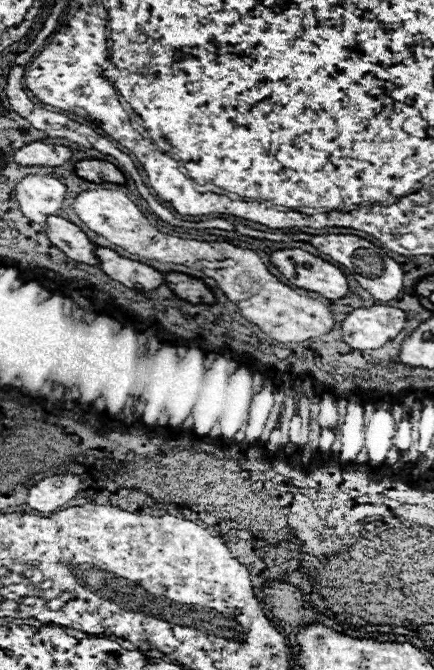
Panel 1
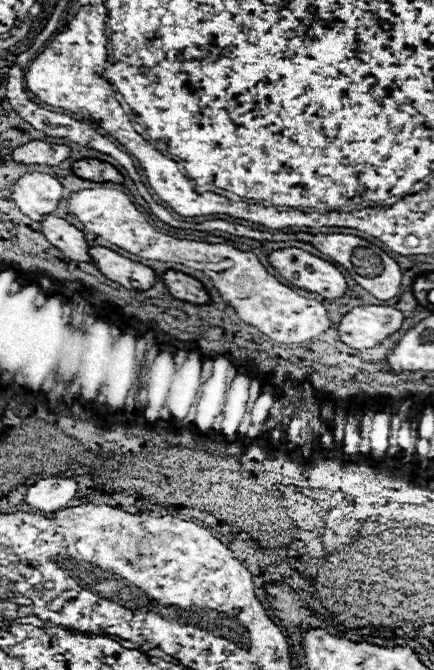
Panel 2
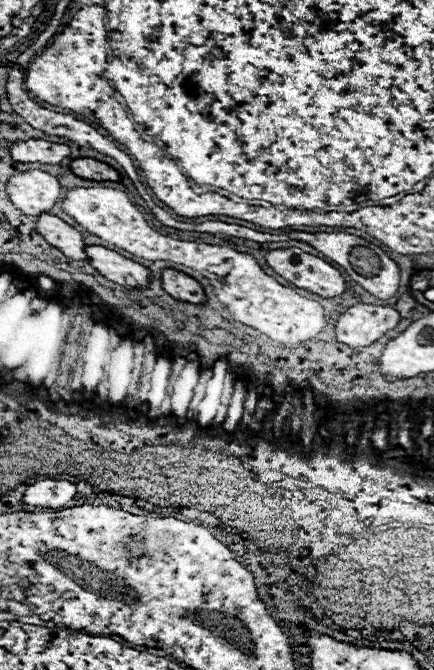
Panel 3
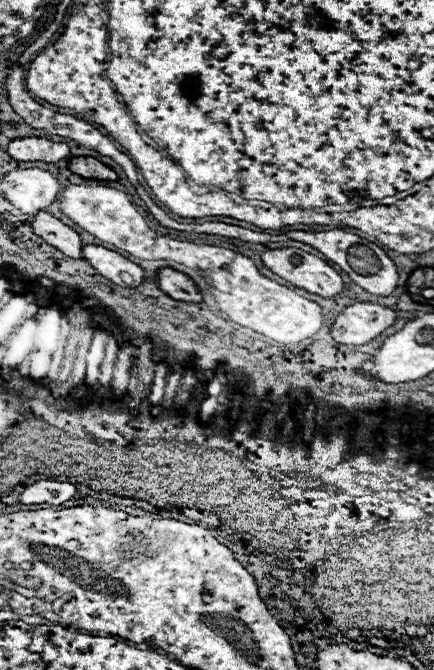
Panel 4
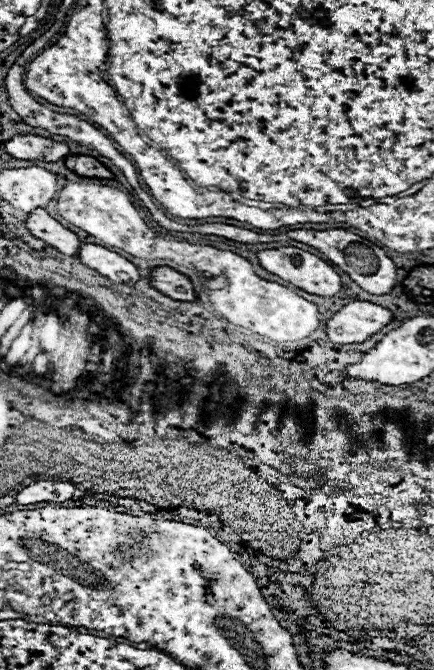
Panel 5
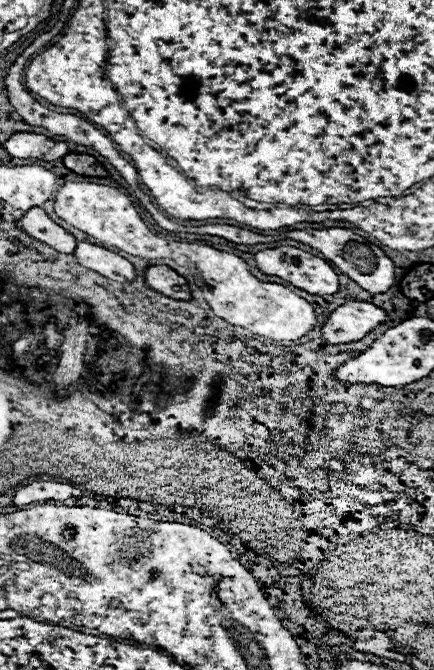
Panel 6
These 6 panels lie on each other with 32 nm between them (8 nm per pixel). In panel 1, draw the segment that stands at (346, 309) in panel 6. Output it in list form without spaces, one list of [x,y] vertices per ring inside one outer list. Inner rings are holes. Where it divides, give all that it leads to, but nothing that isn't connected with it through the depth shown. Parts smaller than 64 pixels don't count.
[[[370,306],[356,308],[342,322],[342,338],[354,350],[376,350],[394,340],[404,328],[408,316],[400,308]]]

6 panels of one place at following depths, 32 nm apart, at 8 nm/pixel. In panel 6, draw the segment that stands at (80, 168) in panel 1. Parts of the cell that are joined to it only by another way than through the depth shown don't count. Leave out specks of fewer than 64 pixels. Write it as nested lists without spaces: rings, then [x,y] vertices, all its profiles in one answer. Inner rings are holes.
[[[66,154],[62,158],[64,166],[76,174],[82,174],[82,176],[96,176],[96,178],[106,178],[108,176],[108,170],[94,158],[94,156],[88,156],[88,154]]]

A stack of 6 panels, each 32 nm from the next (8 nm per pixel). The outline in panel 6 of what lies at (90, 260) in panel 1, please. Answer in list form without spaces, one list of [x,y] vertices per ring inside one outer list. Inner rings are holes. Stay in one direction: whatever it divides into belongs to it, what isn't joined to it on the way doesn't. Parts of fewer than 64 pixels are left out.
[[[32,208],[30,212],[24,214],[24,218],[20,220],[20,226],[24,228],[24,232],[48,246],[52,246],[58,252],[64,254],[72,254],[78,246],[76,238],[66,232],[62,226],[58,226],[42,208]]]

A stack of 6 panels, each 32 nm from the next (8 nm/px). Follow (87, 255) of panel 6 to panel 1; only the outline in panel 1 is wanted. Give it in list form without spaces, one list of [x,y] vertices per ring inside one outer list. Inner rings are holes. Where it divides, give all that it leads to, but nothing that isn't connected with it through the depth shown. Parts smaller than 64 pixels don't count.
[[[100,246],[100,248],[96,248],[96,256],[100,258],[100,268],[112,280],[118,280],[120,284],[124,284],[128,288],[148,292],[148,290],[156,290],[160,284],[164,284],[162,272],[158,272],[142,262],[128,260],[128,258],[116,254],[114,250]]]

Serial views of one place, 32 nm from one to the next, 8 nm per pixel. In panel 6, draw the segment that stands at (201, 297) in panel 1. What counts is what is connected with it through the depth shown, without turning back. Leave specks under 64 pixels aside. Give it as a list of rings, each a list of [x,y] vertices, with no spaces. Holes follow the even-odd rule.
[[[150,266],[146,270],[146,284],[148,288],[174,298],[174,300],[192,300],[190,284],[178,272],[168,266]]]

